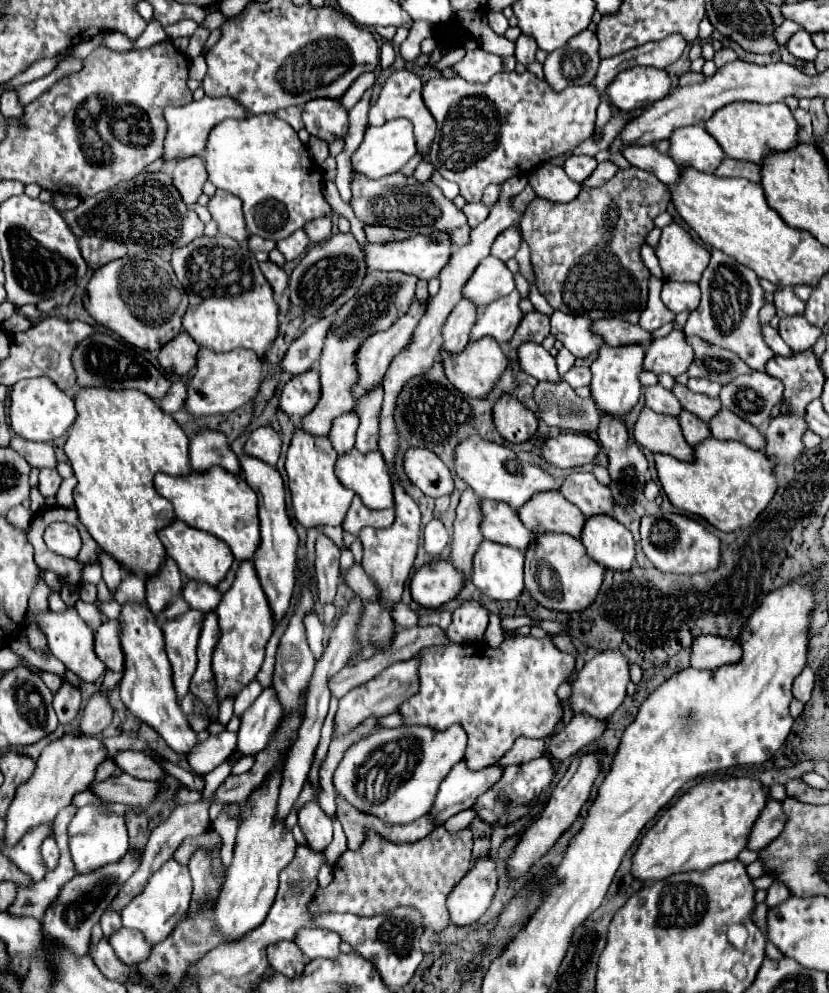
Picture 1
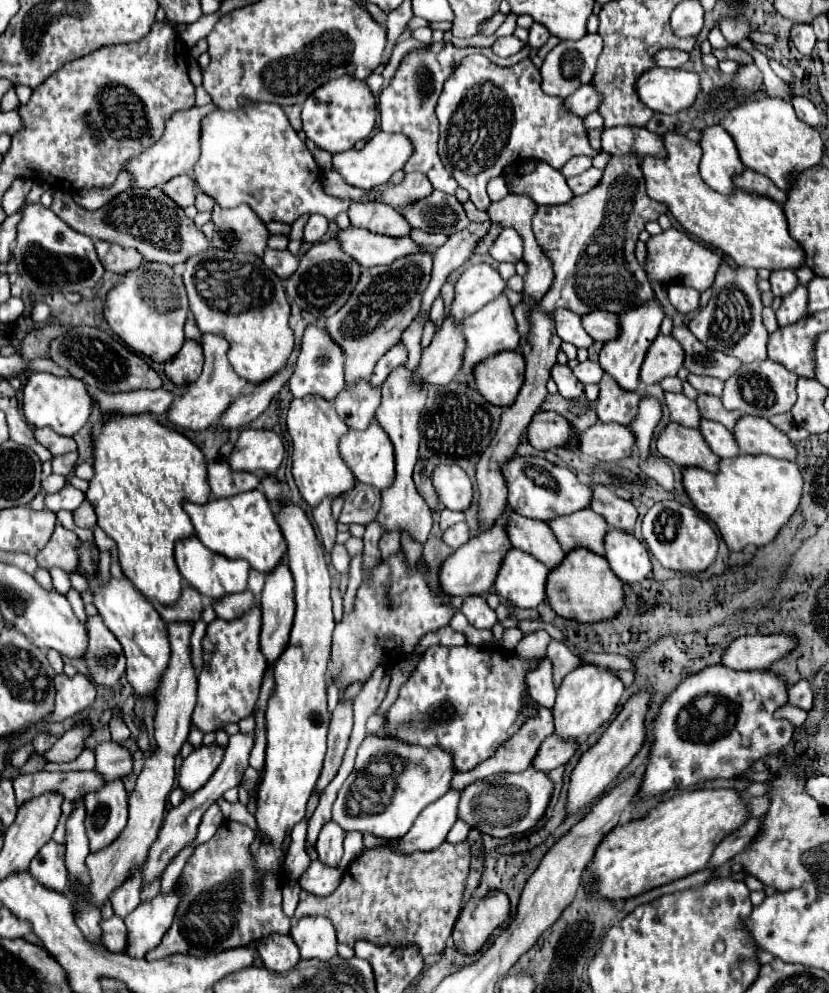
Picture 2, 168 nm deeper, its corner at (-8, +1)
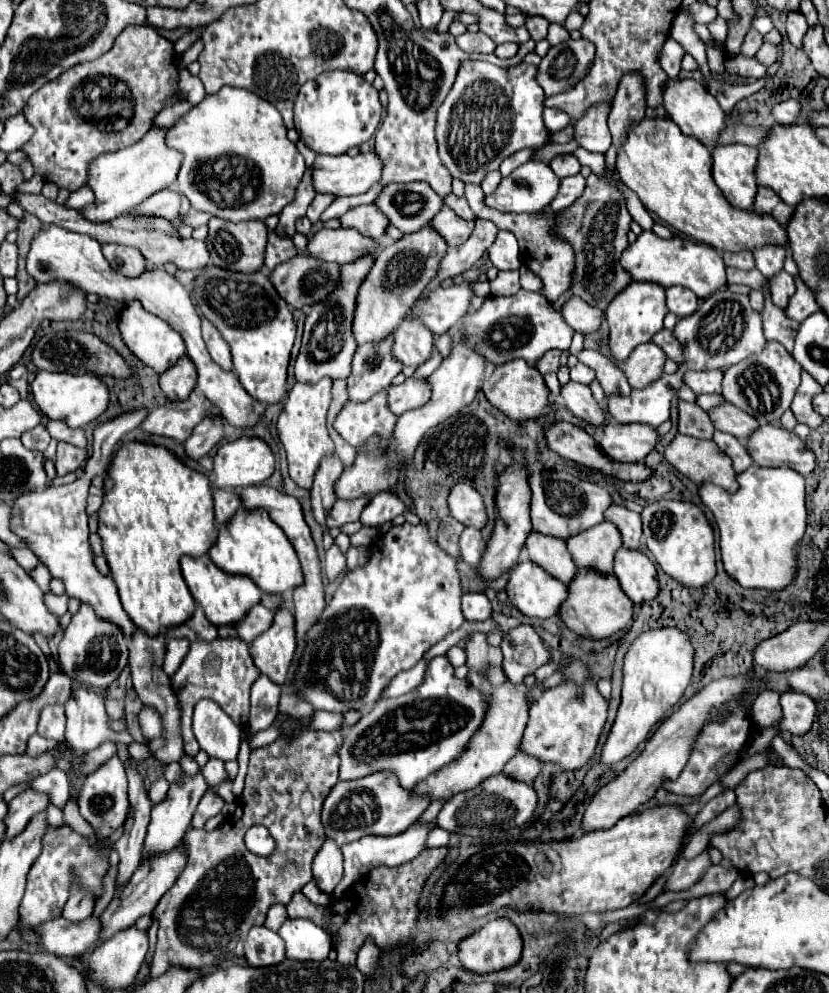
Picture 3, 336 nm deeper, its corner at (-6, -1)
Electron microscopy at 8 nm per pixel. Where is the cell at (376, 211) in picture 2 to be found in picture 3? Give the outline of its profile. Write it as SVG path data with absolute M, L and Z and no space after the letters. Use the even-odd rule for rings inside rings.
M359 205L359 207L349 209L341 217L341 225L353 227L367 237L379 239L385 235L385 231L389 227L389 219L385 215L381 215L381 211L375 205Z

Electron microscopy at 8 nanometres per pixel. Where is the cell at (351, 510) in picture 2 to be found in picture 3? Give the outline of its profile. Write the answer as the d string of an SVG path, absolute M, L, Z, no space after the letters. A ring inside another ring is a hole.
M363 495L363 497L357 497L357 499L343 499L343 501L339 499L331 509L331 515L327 519L327 529L341 527L341 525L351 523L351 521L359 521L369 499L371 499L369 495Z

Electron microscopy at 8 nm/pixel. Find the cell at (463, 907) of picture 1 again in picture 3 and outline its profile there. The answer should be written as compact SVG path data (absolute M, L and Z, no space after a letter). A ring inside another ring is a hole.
M499 917L499 919L483 925L479 931L467 935L459 943L457 957L459 957L461 965L473 973L491 973L491 971L515 965L521 957L521 949L523 949L523 941L521 941L521 935L515 927L515 923L507 917Z

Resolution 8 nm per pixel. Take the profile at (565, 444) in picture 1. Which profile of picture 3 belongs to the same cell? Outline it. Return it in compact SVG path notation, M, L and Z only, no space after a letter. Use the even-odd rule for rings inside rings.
M611 421L603 427L599 447L613 461L637 463L657 445L657 441L659 437L653 429L649 429L649 425L621 425Z

